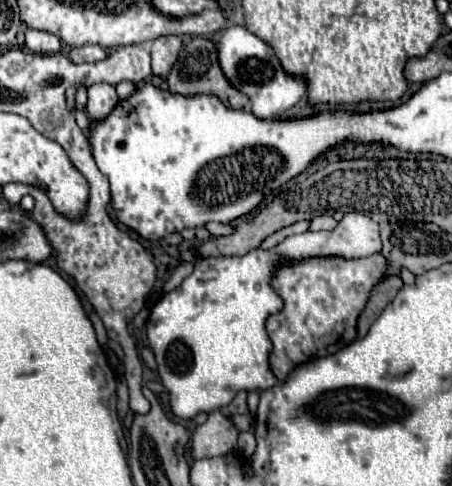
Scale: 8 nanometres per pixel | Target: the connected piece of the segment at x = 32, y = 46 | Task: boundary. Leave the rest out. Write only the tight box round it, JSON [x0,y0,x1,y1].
[25,28,61,54]

